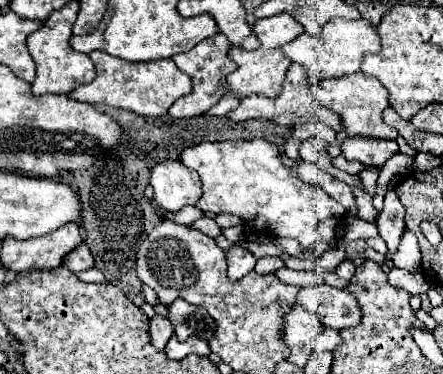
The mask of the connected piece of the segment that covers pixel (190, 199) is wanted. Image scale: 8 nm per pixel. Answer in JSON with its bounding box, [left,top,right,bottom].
[150,159,200,211]

